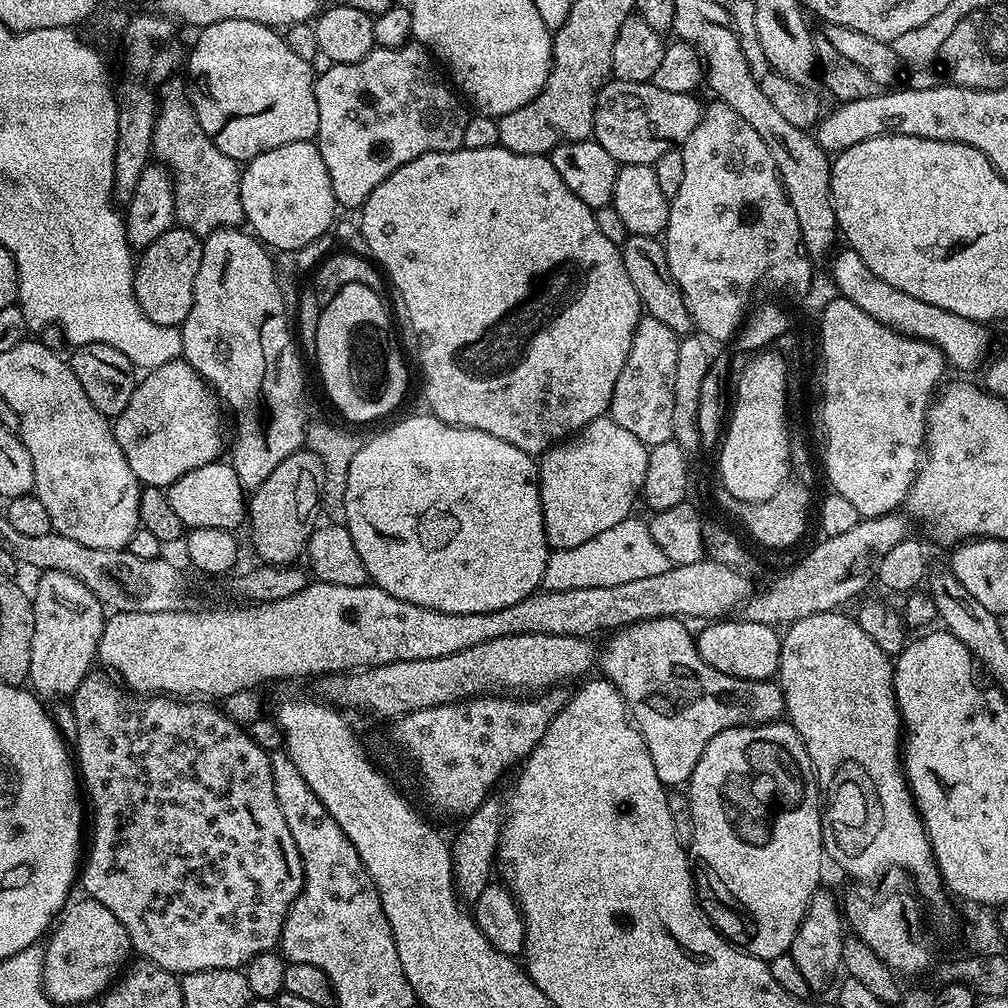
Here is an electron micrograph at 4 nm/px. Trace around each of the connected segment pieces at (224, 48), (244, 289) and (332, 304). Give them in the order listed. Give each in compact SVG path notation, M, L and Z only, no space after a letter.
M227 20L199 29L197 36L200 37L192 53L188 52L186 56L188 76L200 95L191 97L192 108L202 130L211 138L214 146L222 150L222 154L238 162L247 162L266 150L274 150L290 142L315 141L320 115L313 65L298 58L298 54L286 46L283 35L277 29L267 28L258 22Z
M240 226L219 228L203 237L203 241L202 262L198 266L198 278L194 278L194 302L190 306L190 314L186 314L183 324L179 325L182 338L182 358L210 385L212 391L226 405L227 411L229 408L236 415L236 437L233 440L231 437L230 440L230 452L232 448L230 463L232 469L238 474L238 482L242 482L244 489L255 490L258 486L262 486L262 482L266 482L266 478L270 478L270 473L278 467L278 462L290 458L290 454L301 451L305 447L310 417L308 417L307 410L304 409L304 368L300 365L301 353L298 351L298 344L294 339L293 329L290 327L290 310L284 305L284 299L276 281L273 253L261 244L251 231Z
M351 284L342 286L342 290L338 290L338 294L334 294L334 298L330 298L330 302L320 309L314 353L316 364L320 367L320 380L333 406L356 424L368 424L394 411L408 392L408 368L404 365L404 356L400 353L400 344L396 341L384 298L381 293L370 290L370 286Z

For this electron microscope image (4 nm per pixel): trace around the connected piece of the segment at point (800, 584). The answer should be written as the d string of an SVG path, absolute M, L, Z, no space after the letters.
M894 511L884 516L861 518L858 526L846 530L846 534L820 538L781 580L773 582L772 588L762 592L753 591L742 605L743 619L779 629L819 612L843 609L847 600L855 601L861 595L859 592L876 580L876 571L878 566L882 566L882 558L886 558L888 551L909 535L909 517L900 515L899 511Z

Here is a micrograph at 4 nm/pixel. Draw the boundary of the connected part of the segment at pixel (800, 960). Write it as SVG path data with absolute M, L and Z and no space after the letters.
M821 886L812 895L810 906L802 918L802 926L798 926L798 934L792 943L790 955L798 966L798 970L806 977L809 993L824 992L835 985L838 980L836 971L841 971L842 946L846 939L846 916L842 911L842 904L836 901L832 892Z

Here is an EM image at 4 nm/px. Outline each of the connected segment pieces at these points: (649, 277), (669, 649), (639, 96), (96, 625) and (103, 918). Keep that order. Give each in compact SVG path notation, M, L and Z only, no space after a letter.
M629 235L628 241L620 248L620 257L626 266L626 274L630 274L630 282L634 282L634 290L638 290L643 311L662 322L662 326L670 326L677 337L689 335L694 328L692 312L686 306L678 282L674 282L674 274L670 274L670 262L666 262L663 243L654 236Z
M659 616L656 620L640 620L637 624L627 624L624 628L611 633L610 639L612 641L609 642L605 652L603 649L598 660L599 667L604 667L603 675L615 688L619 688L624 696L629 717L632 723L636 725L636 729L640 731L640 737L646 742L646 750L650 750L650 762L654 762L654 771L658 773L658 778L665 786L672 786L672 784L687 785L694 774L694 766L698 766L698 758L702 758L702 750L706 750L706 746L710 742L710 738L714 738L714 734L731 728L743 728L746 724L770 724L779 721L786 712L784 692L779 683L772 680L743 680L742 678L734 678L730 674L722 674L722 670L714 670L714 666L707 664L698 654L693 633L691 631L688 633L688 628L684 624L687 623L675 616Z
M609 79L596 96L592 136L622 164L655 165L662 154L679 149L700 125L702 104L693 93L671 93L642 80Z
M41 571L39 576L40 581L36 584L36 593L33 591L30 596L34 610L34 642L30 642L30 670L27 683L37 696L51 702L55 696L71 698L81 682L88 677L97 659L96 651L102 638L106 609L87 586L78 582L78 578L70 574Z
M83 899L77 904L72 902L67 905L47 937L48 944L43 945L44 992L56 1006L88 1004L92 999L95 1001L103 997L129 963L128 952L133 951L122 922L118 922L118 918L114 918L114 914L110 914L102 902Z

